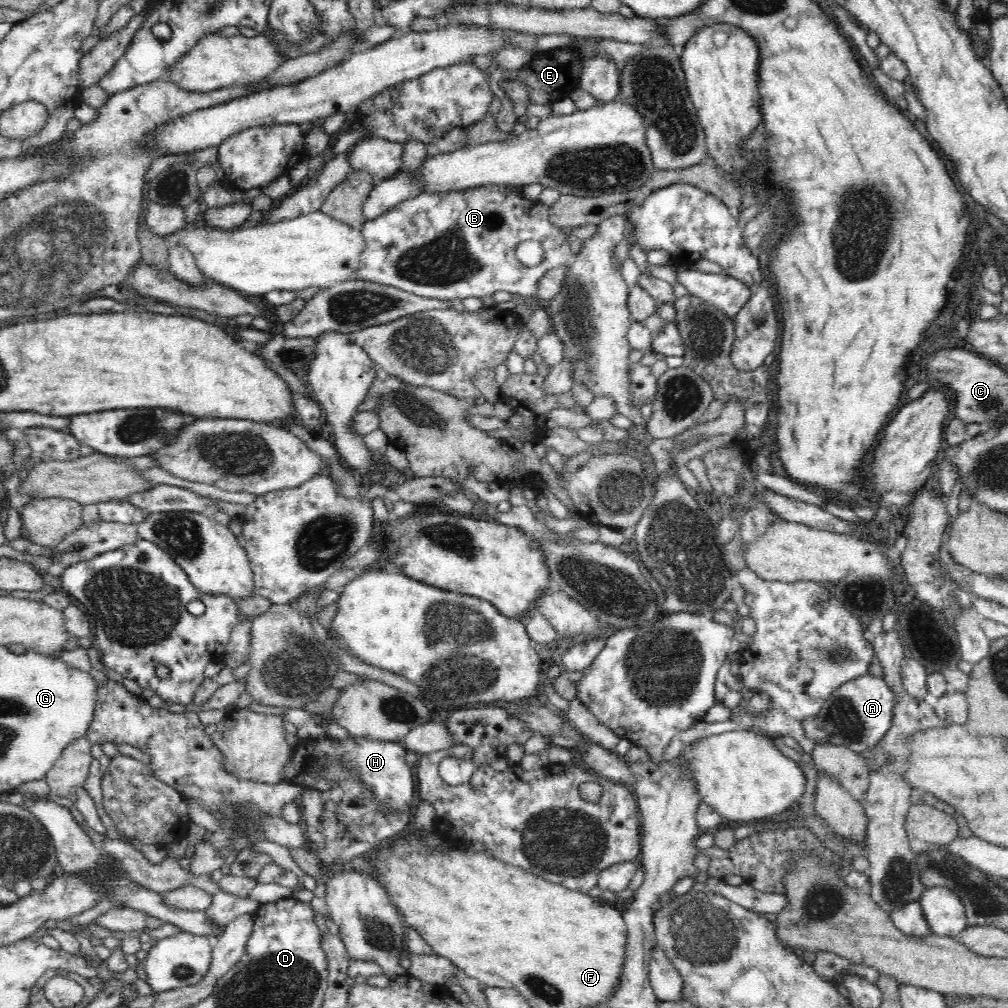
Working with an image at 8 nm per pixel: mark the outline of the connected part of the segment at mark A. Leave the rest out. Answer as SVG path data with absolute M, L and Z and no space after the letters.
M869 673L864 675L842 684L842 687L832 692L816 716L803 720L802 728L806 737L815 743L846 746L858 753L878 745L892 726L896 693L883 678L876 678Z

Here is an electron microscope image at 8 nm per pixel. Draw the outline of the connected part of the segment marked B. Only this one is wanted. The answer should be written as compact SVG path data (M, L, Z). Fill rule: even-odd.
M487 184L462 191L420 194L367 220L361 227L365 245L360 255L360 266L351 278L387 284L410 294L451 303L470 296L492 296L498 291L537 298L542 276L550 269L565 266L572 253L566 236L551 223L549 207L540 200L532 202L525 198L522 187ZM526 240L540 242L544 249L542 262L532 268L520 264L516 258L518 244Z

